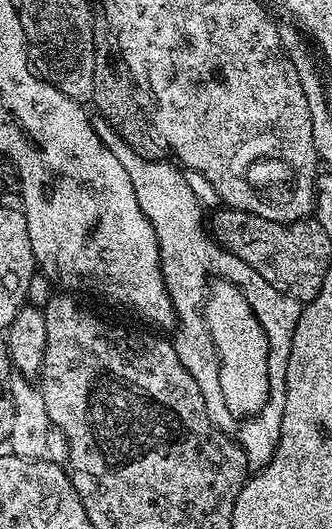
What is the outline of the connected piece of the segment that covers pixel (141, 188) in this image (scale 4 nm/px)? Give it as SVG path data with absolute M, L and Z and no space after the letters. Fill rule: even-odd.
M114 132L110 136L111 138L105 139L105 144L112 152L112 156L116 156L120 164L124 164L124 172L128 172L128 180L132 180L132 188L136 192L140 212L144 212L156 234L158 255L162 261L162 278L166 282L167 292L174 299L176 329L173 331L175 334L172 334L172 341L176 348L176 356L180 356L180 364L188 368L192 380L200 384L206 411L214 421L214 425L230 435L236 444L242 446L247 467L261 468L274 455L280 436L280 420L284 414L286 399L288 352L292 352L294 335L290 330L290 302L294 298L290 294L282 294L276 288L272 288L272 284L268 284L264 276L248 268L244 260L233 256L225 258L221 249L214 248L208 237L204 218L202 222L202 206L198 203L193 188L186 183L187 175L173 161L149 162L147 158L141 158L119 134ZM212 248L214 251L211 252ZM206 274L218 274L214 276L239 286L248 304L254 309L254 315L261 320L270 345L268 352L270 401L259 414L248 418L241 419L235 416L228 408L228 404L224 404L224 392L220 392L220 380L212 373L214 343L211 342L206 327L206 315L200 309L204 302L204 291L208 286Z

